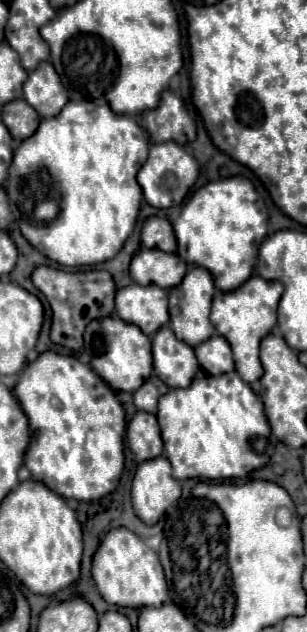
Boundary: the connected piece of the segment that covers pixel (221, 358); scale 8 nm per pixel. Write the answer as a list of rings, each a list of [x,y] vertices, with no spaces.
[[[212,335],[208,341],[200,343],[196,347],[196,359],[200,367],[210,375],[222,375],[234,371],[232,349],[228,341],[224,341],[224,337],[220,335]]]

